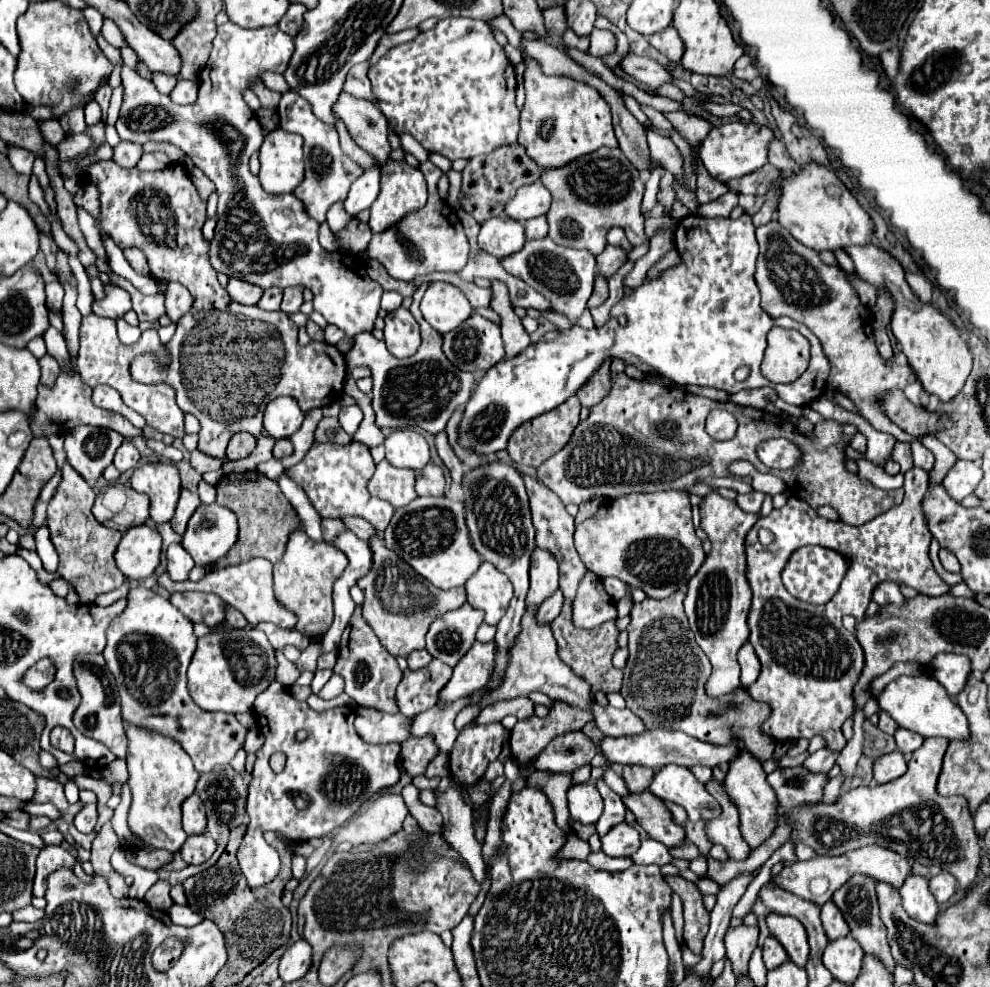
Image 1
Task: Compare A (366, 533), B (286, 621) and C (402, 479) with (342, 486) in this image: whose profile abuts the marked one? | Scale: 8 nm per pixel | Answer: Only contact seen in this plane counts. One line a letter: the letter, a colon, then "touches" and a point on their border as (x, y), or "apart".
A: touches (360, 517)
B: apart
C: touches (375, 496)

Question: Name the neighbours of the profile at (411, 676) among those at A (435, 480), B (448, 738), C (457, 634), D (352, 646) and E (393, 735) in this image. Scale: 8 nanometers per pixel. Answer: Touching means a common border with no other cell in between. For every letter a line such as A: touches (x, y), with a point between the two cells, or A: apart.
A: apart
B: touches (423, 711)
C: touches (443, 662)
D: touches (396, 691)
E: touches (405, 715)

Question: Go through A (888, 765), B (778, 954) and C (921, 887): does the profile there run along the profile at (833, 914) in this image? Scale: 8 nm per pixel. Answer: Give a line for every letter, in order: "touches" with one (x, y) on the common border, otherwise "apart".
A: apart
B: apart
C: apart

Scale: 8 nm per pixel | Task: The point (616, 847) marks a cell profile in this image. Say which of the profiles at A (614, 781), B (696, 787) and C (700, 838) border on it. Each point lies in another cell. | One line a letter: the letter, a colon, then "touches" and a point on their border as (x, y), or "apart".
A: apart
B: apart
C: apart

